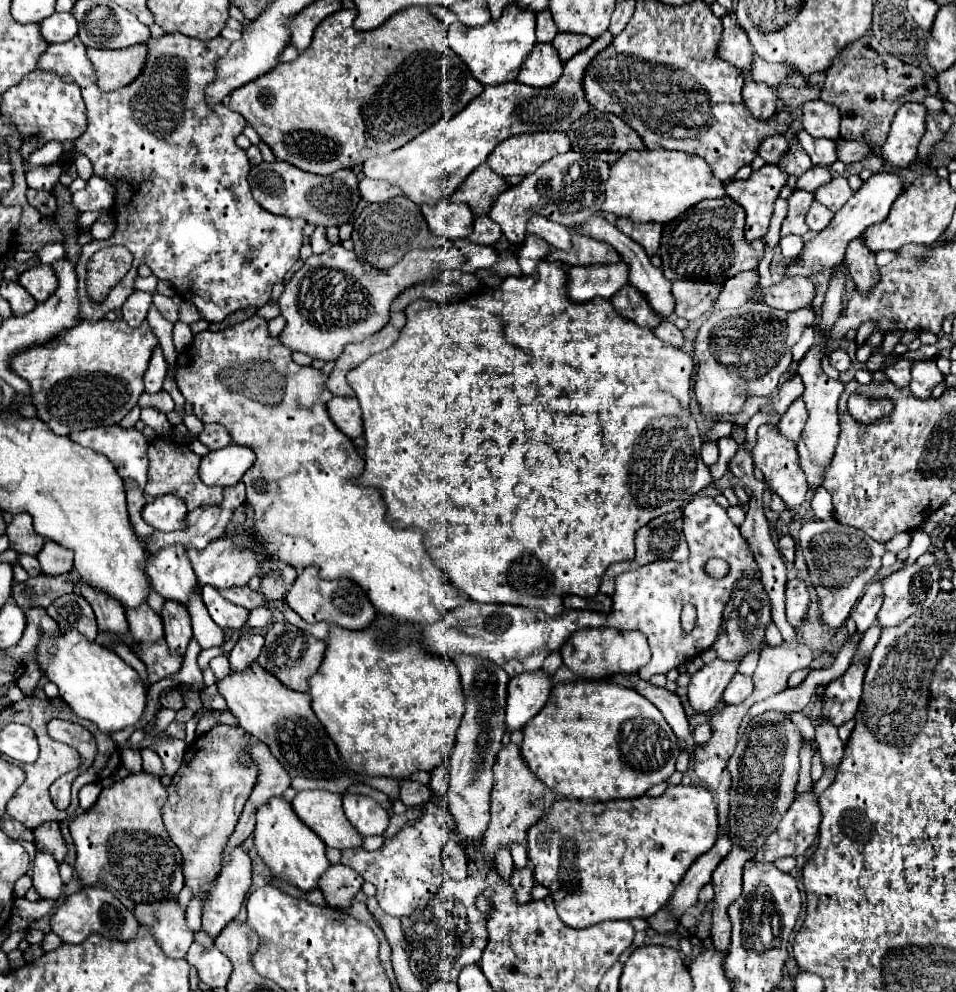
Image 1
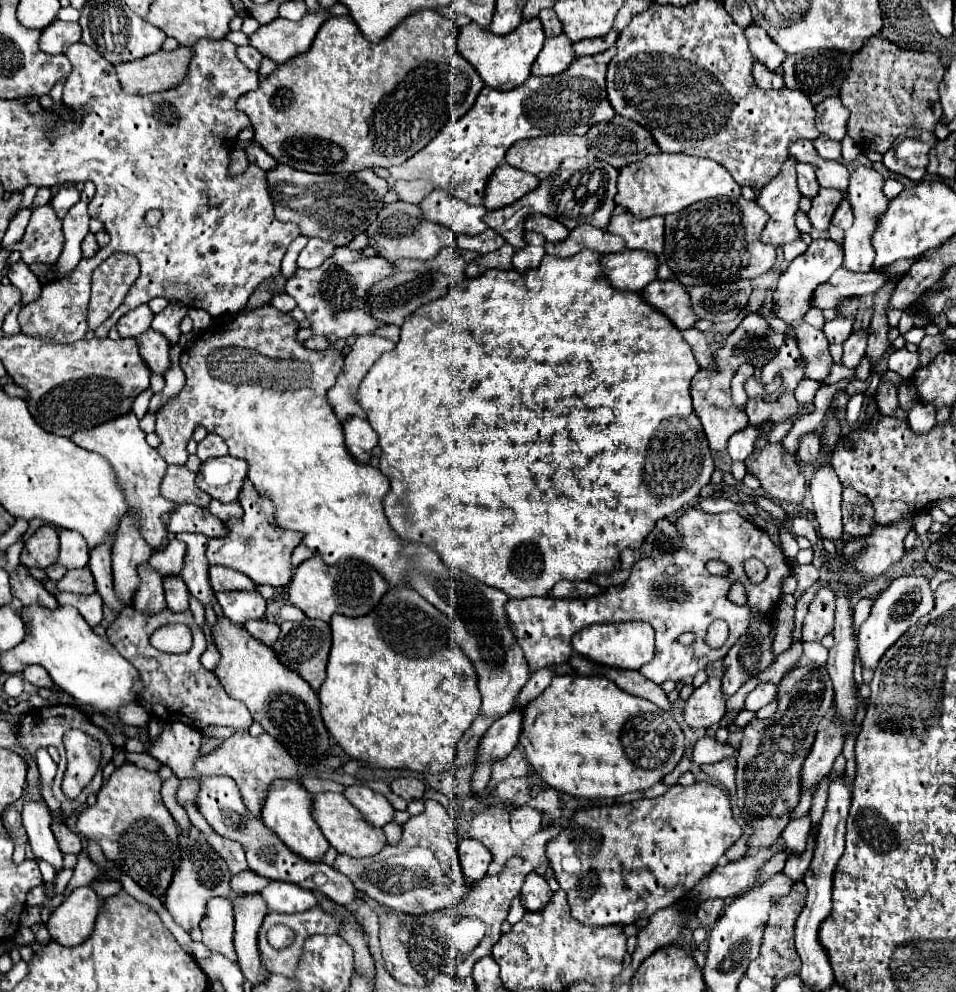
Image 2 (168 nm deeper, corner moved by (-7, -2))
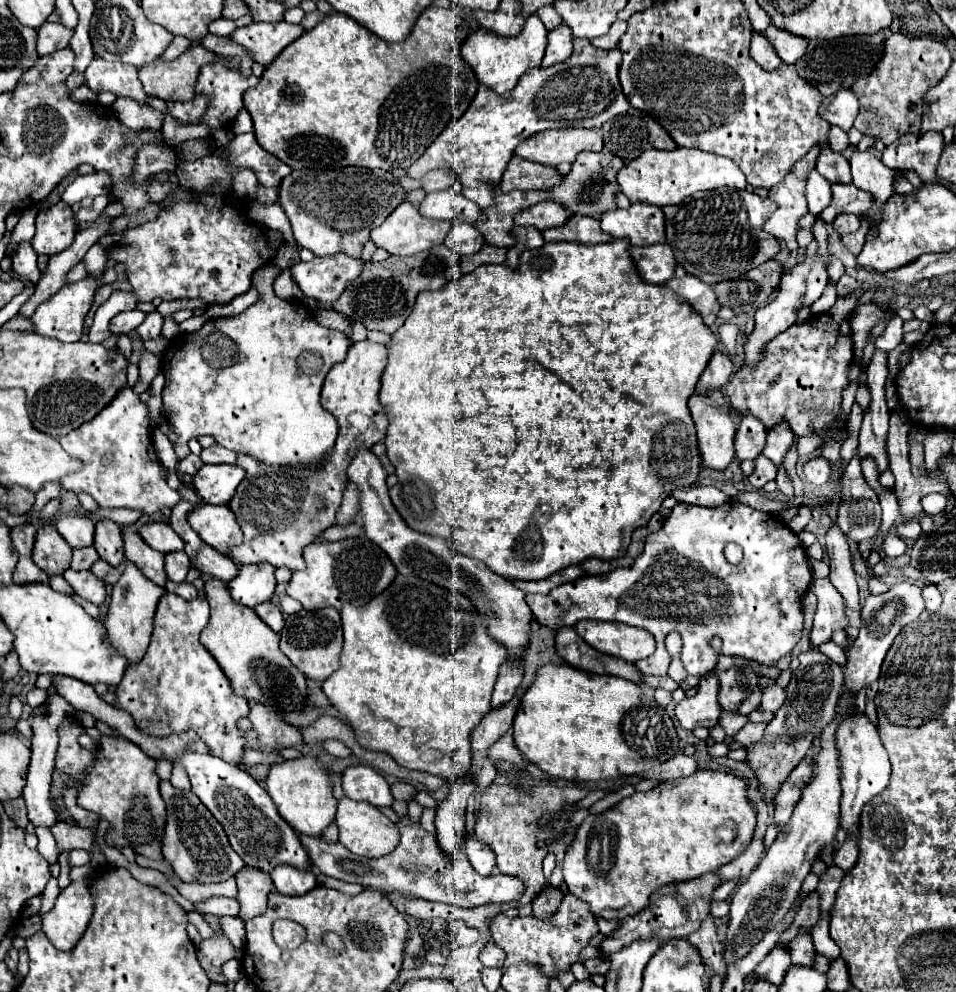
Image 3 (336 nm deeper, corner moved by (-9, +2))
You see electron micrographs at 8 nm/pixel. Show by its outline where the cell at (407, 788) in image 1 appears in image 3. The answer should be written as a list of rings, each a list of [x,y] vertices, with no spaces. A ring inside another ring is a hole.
[[[395,782],[395,784],[391,784],[391,794],[393,794],[395,800],[409,802],[409,800],[413,800],[417,796],[417,792],[419,790],[413,784],[409,784],[409,782]]]

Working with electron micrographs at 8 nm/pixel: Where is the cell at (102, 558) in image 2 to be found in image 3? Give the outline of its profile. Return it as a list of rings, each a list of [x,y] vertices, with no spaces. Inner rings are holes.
[[[99,520],[95,524],[95,542],[93,546],[111,566],[119,566],[125,560],[121,528],[111,520]]]

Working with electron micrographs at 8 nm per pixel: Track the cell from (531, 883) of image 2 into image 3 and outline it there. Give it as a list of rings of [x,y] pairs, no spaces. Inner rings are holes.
[[[545,888],[533,900],[533,916],[535,918],[551,918],[551,914],[555,914],[555,910],[559,908],[561,900],[563,900],[563,892],[559,888]]]

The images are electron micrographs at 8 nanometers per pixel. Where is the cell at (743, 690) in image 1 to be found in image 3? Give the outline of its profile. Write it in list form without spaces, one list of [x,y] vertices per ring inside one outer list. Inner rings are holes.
[[[769,686],[763,690],[763,710],[769,710],[769,712],[775,712],[779,710],[779,706],[785,702],[787,698],[787,692],[781,688],[781,686]]]

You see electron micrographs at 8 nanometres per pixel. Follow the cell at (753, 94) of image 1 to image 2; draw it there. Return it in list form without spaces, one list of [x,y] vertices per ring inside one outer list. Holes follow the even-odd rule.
[[[759,62],[753,64],[753,78],[755,78],[757,88],[761,88],[761,90],[781,90],[781,88],[783,88],[783,78],[781,78],[781,74],[769,72],[769,70],[767,70],[763,64],[759,64]]]

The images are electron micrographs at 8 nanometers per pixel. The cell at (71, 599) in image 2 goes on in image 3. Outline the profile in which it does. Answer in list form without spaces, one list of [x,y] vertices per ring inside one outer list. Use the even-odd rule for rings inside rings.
[[[67,570],[65,580],[75,588],[77,596],[93,602],[93,604],[103,604],[105,600],[105,584],[91,574],[91,570]]]

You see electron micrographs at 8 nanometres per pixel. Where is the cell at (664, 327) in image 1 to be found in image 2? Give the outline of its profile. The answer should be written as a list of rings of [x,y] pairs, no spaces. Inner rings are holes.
[[[689,328],[689,330],[681,332],[681,334],[683,334],[685,342],[691,346],[691,350],[695,354],[699,366],[703,366],[703,368],[713,366],[713,354],[711,354],[711,348],[709,348],[709,344],[705,340],[705,334],[699,332],[699,330],[695,330],[695,328]]]

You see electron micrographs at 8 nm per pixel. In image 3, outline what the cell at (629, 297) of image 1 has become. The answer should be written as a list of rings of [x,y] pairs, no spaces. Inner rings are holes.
[[[689,274],[685,278],[671,278],[667,286],[671,286],[681,298],[685,298],[703,316],[707,326],[711,326],[717,320],[717,312],[721,310],[721,306],[713,286]]]

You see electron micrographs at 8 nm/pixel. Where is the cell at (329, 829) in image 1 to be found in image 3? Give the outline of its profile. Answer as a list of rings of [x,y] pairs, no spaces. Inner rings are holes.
[[[341,798],[339,806],[337,806],[335,822],[339,826],[339,842],[345,848],[349,848],[353,854],[357,854],[357,856],[381,858],[381,856],[391,854],[395,850],[395,846],[399,844],[399,830],[397,830],[397,826],[385,814],[381,814],[375,806],[371,806],[367,802]]]

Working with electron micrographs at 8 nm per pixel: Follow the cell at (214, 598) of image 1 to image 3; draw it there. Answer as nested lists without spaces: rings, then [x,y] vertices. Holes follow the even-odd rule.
[[[269,562],[255,566],[241,566],[237,578],[233,578],[227,586],[235,602],[253,608],[261,602],[271,600],[277,586],[275,568]]]

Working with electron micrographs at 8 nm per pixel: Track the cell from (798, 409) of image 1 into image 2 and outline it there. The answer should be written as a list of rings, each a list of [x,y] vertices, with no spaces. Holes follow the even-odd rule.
[[[807,432],[799,438],[799,446],[797,446],[797,456],[801,462],[811,462],[819,456],[821,444],[819,444],[819,436],[815,432]]]

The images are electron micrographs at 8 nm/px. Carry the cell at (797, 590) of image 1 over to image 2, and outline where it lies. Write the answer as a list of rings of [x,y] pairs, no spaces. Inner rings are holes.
[[[819,588],[803,620],[803,640],[821,640],[823,636],[827,636],[833,630],[833,618],[835,594],[829,588]]]

